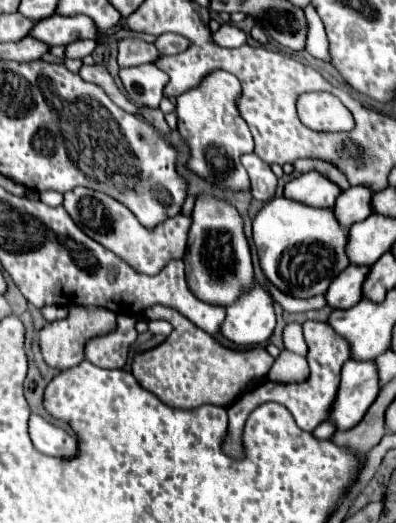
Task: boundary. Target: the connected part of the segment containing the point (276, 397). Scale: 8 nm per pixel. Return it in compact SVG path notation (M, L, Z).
M306 321L304 323L304 339L308 343L307 361L310 369L306 381L286 383L286 385L266 381L266 383L260 383L258 387L250 389L242 399L238 399L236 403L232 403L228 407L228 431L222 450L230 457L239 459L244 456L242 445L244 423L246 423L248 415L260 403L276 401L276 403L284 405L292 413L296 425L302 431L310 431L310 433L330 417L330 409L332 409L332 403L336 399L336 391L338 391L338 383L340 383L340 369L342 369L344 361L350 359L350 343L346 343L346 339L342 339L338 333L334 333L328 323L320 323L320 321Z

